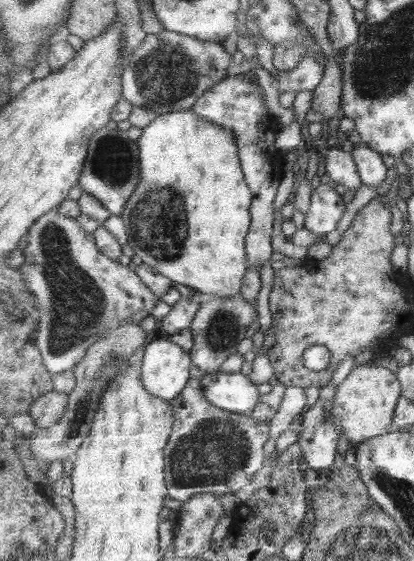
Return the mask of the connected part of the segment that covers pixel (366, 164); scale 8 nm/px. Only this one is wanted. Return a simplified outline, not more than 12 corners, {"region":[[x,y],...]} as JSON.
{"region":[[361,140],[352,155],[363,184],[383,184],[383,156]]}

